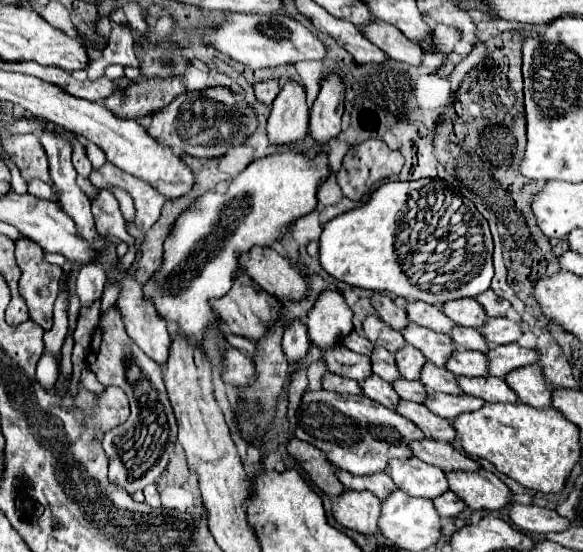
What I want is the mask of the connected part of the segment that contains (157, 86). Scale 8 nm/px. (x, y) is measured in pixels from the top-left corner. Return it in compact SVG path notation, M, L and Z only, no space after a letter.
M174 76L164 80L140 80L138 84L130 84L124 94L114 92L110 98L106 98L106 106L120 118L142 118L168 106L176 96L184 92L184 82Z

